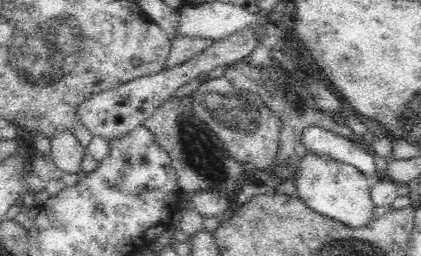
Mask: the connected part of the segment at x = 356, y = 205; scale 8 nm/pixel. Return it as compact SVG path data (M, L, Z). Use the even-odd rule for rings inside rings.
M308 153L300 162L300 172L294 183L297 196L308 205L308 208L341 222L348 228L364 228L376 218L376 206L371 197L372 181L350 164Z

